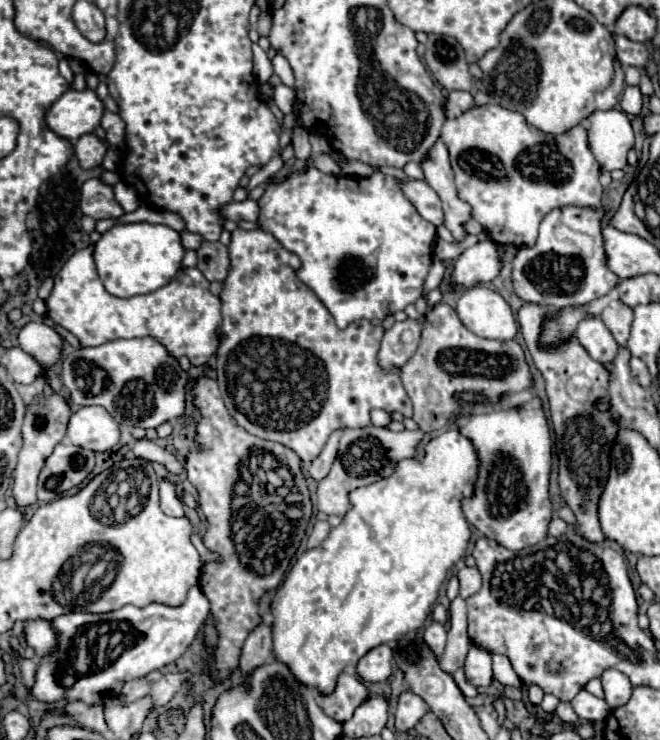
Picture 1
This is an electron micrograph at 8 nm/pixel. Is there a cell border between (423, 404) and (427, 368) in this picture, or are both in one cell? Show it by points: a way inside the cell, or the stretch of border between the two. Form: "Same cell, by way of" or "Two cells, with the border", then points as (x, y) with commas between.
Same cell, by way of (421, 398)

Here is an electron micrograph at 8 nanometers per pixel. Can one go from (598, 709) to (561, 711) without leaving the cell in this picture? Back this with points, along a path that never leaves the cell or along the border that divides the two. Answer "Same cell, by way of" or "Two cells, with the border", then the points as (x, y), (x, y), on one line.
Two cells, with the border (570, 703), (572, 705), (572, 708), (574, 709), (574, 712), (576, 712), (576, 714), (579, 716), (580, 722)

